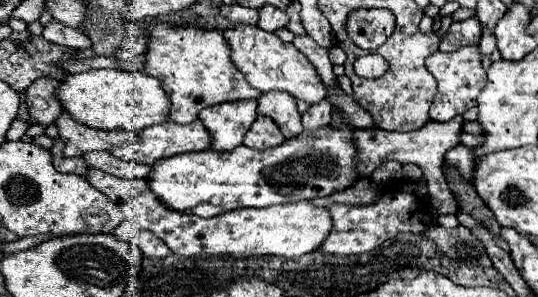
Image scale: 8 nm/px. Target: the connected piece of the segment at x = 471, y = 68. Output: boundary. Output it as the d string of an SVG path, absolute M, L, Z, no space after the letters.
M462 47L460 51L442 53L436 51L426 59L426 69L436 77L438 81L438 93L434 97L434 103L430 107L430 119L432 121L450 121L456 115L462 115L466 109L476 107L476 99L486 85L486 69L480 63L480 47Z

